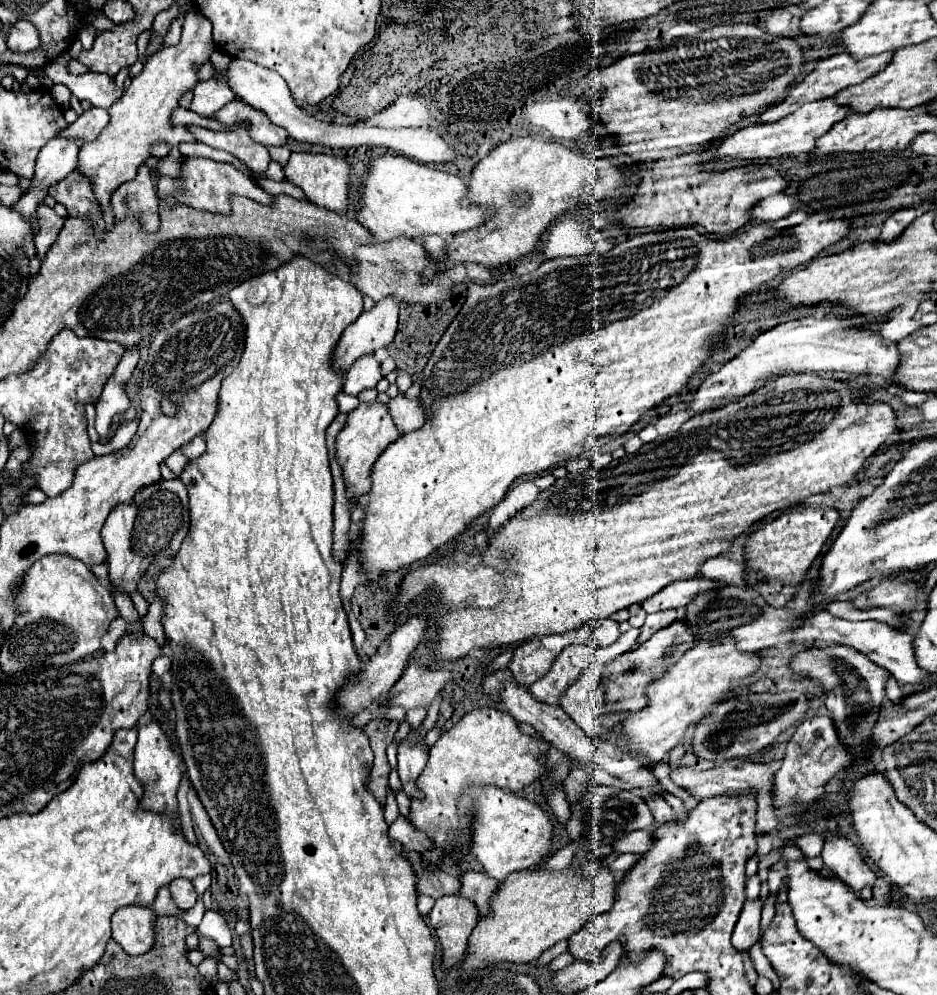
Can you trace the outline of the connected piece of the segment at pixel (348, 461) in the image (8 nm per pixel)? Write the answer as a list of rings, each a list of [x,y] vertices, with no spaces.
[[[378,400],[368,402],[368,404],[360,404],[356,410],[352,410],[348,414],[348,422],[336,438],[336,458],[342,466],[346,490],[352,496],[364,496],[370,490],[372,464],[380,456],[382,448],[386,448],[388,444],[392,444],[400,436],[402,436],[402,432],[396,428],[396,424],[388,412],[388,406]]]

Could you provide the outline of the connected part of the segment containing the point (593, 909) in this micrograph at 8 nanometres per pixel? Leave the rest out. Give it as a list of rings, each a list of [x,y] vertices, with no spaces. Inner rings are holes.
[[[596,860],[598,870],[592,878],[584,876],[584,864],[572,862],[564,870],[528,870],[514,872],[502,884],[498,894],[490,900],[492,914],[480,918],[468,944],[468,956],[464,970],[470,974],[474,968],[482,968],[486,962],[532,962],[546,948],[560,940],[568,940],[578,932],[594,914],[602,914],[612,908],[618,880],[614,872]]]

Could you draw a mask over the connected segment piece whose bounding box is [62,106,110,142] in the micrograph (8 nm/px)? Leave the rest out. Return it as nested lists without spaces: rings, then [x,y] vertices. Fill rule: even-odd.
[[[92,106],[90,110],[86,110],[74,124],[70,124],[66,130],[62,130],[62,136],[66,138],[80,138],[80,140],[94,140],[108,124],[110,116],[104,108],[96,108]]]

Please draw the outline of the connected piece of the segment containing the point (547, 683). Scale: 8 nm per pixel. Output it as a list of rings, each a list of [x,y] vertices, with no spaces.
[[[568,646],[564,648],[558,658],[554,660],[552,668],[548,670],[546,676],[542,676],[540,680],[536,680],[530,686],[532,696],[538,702],[546,702],[546,704],[554,704],[560,706],[560,698],[562,694],[582,676],[584,668],[580,664],[580,650],[582,646]]]

